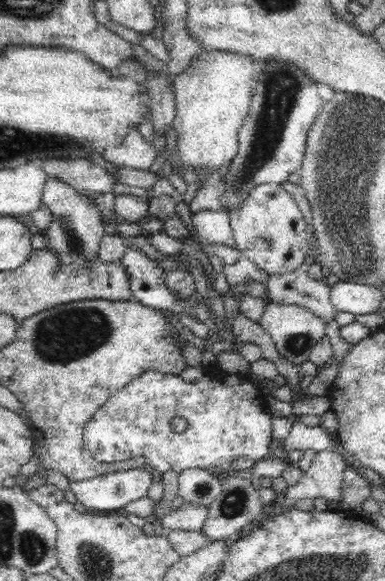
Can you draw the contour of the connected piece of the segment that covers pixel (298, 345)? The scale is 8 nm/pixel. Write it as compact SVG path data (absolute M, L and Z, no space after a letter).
M269 303L260 323L260 326L271 335L279 353L298 366L305 363L305 361L309 361L313 347L319 345L319 341L326 337L326 326L323 322L315 317L311 311L298 305L275 305L274 303Z

